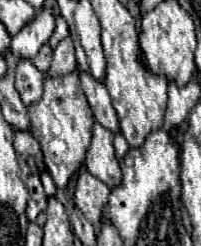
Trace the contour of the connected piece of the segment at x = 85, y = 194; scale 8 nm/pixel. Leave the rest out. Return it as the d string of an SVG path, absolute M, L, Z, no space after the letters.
M81 171L73 195L73 205L91 221L91 225L99 225L101 211L109 201L111 189L97 177L89 175L87 171Z

